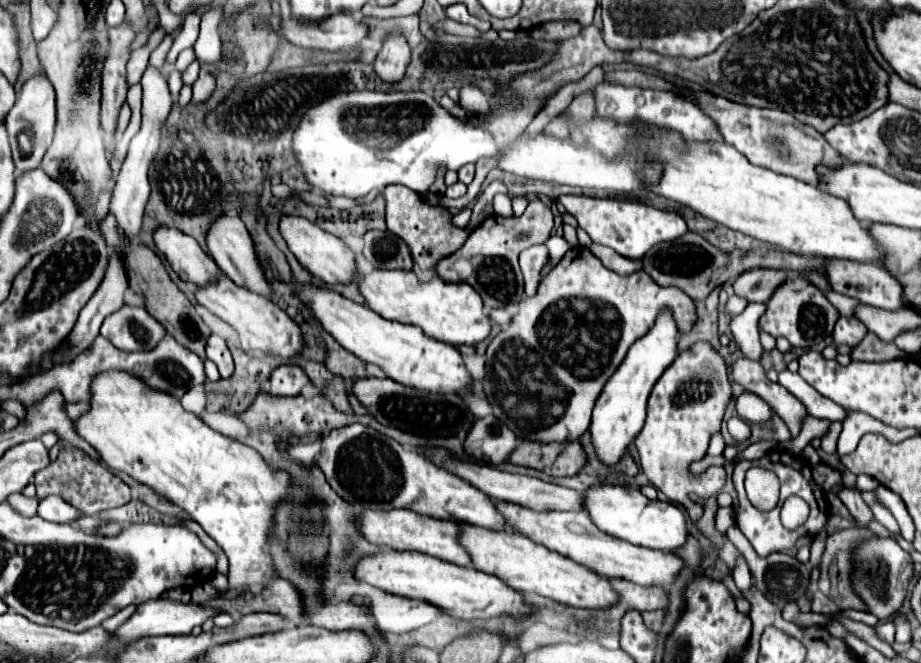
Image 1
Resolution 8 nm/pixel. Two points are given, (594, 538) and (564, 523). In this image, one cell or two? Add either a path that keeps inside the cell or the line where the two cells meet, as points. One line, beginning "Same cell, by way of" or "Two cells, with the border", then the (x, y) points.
Same cell, by way of (562, 533)

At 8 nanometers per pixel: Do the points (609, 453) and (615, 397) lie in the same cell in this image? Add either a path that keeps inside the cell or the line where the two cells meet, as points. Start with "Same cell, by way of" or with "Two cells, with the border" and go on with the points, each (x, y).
Same cell, by way of (607, 437)

